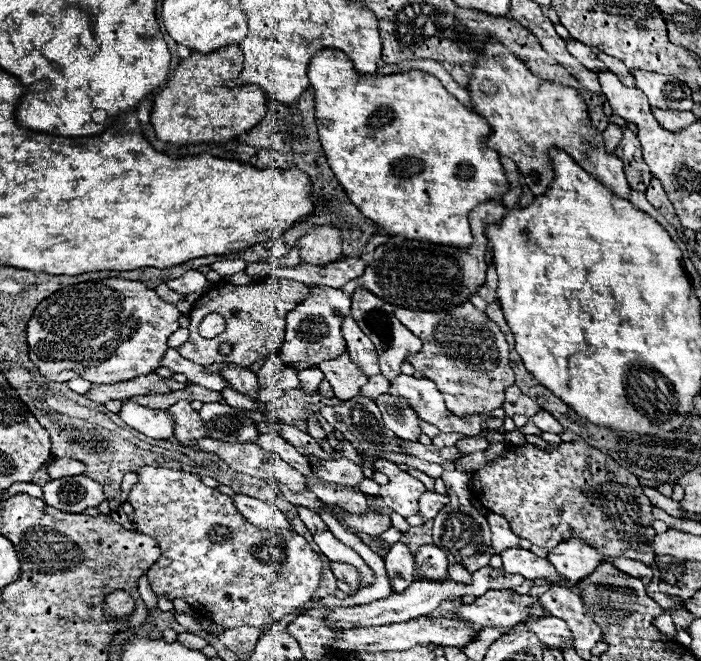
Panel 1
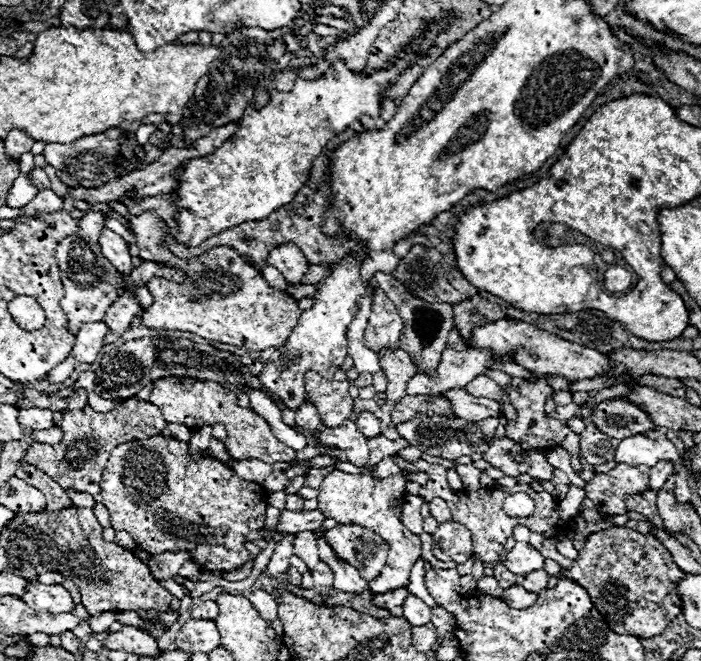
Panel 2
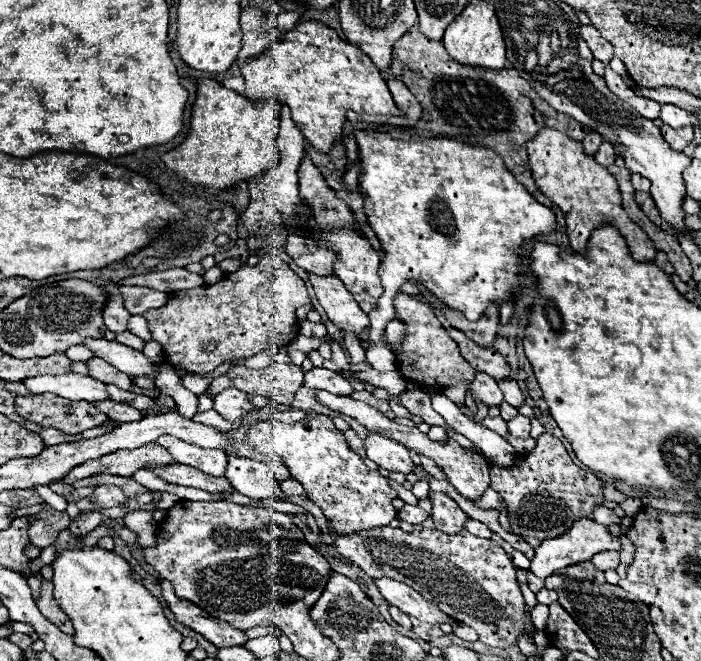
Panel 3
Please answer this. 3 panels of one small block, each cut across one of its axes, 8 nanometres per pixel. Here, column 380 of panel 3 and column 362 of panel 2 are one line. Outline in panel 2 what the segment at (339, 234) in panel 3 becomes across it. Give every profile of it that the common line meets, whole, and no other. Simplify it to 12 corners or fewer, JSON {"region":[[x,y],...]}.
{"region":[[358,254],[330,266],[314,308],[270,356],[260,382],[296,410],[304,374],[326,380],[348,356],[366,292]]}

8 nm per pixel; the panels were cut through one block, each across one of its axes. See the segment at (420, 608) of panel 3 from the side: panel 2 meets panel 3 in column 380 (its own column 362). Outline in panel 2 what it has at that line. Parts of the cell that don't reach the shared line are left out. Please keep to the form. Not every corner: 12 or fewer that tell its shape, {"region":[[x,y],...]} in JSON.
{"region":[[324,538],[318,554],[334,572],[334,588],[360,594],[368,582],[350,564],[336,560]]}

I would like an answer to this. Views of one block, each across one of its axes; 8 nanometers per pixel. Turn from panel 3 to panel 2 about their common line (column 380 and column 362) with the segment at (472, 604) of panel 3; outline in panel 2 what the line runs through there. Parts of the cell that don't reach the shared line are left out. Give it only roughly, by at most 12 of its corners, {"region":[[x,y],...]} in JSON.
{"region":[[336,526],[326,542],[368,582],[388,560],[384,538],[362,526]]}

